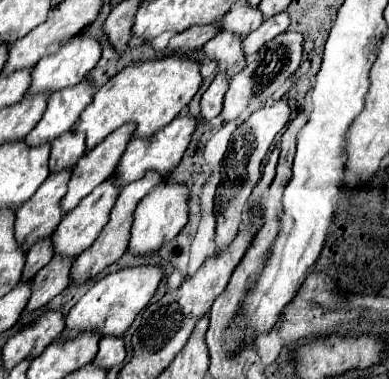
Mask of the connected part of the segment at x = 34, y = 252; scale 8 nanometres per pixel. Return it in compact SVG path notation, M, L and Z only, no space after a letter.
M51 235L45 237L45 239L39 239L31 251L27 253L27 263L25 263L25 269L23 269L23 281L29 281L35 277L35 273L45 267L53 257L53 239Z

